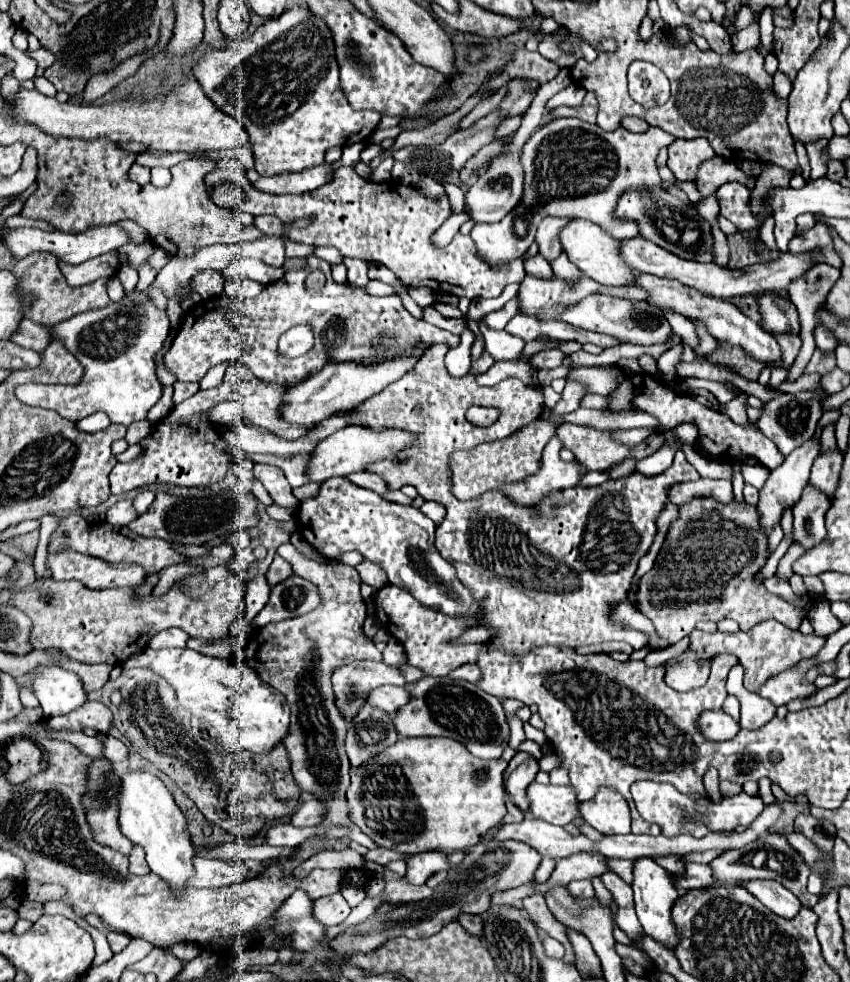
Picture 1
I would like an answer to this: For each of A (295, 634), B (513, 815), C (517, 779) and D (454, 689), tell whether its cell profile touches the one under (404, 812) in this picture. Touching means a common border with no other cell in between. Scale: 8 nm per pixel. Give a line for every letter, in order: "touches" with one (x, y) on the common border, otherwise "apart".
A: touches (350, 780)
B: touches (505, 808)
C: touches (503, 779)
D: touches (453, 740)

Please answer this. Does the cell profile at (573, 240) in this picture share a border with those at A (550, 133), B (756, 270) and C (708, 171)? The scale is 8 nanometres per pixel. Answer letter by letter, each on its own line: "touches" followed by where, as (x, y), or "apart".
A: touches (599, 226)
B: touches (625, 260)
C: apart

